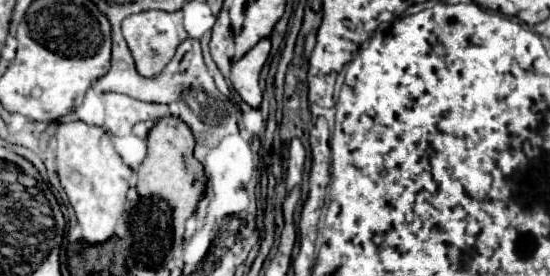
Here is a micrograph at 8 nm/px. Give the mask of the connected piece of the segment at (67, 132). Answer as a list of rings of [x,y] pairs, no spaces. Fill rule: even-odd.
[[[72,121],[72,123],[60,123],[58,131],[56,131],[56,141],[58,141],[58,149],[56,149],[56,165],[58,165],[58,179],[62,189],[68,195],[70,205],[74,207],[78,225],[82,227],[82,239],[88,245],[100,245],[104,241],[108,241],[114,235],[114,227],[118,223],[118,219],[124,213],[124,205],[126,205],[126,193],[128,193],[128,183],[132,177],[132,169],[128,165],[124,165],[124,161],[120,159],[120,155],[114,149],[112,139],[108,137],[108,133],[102,127],[90,127],[82,121]]]

